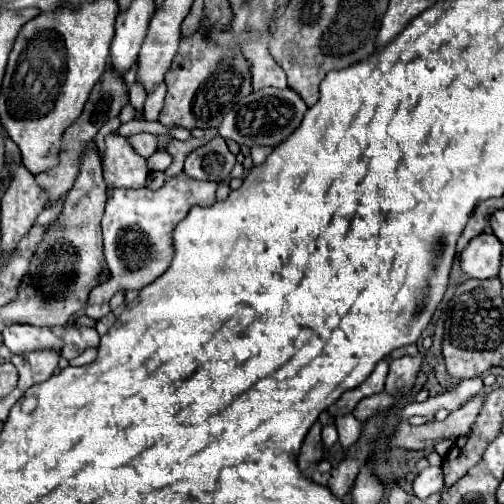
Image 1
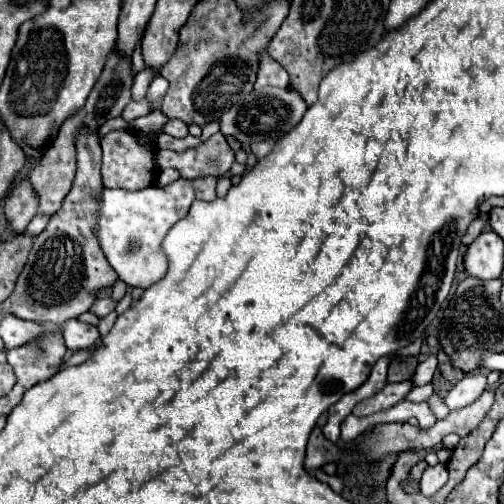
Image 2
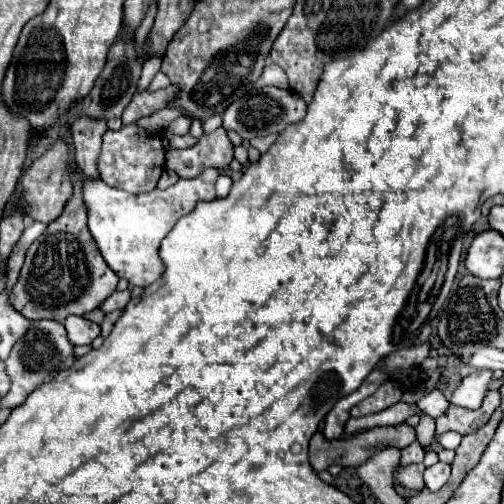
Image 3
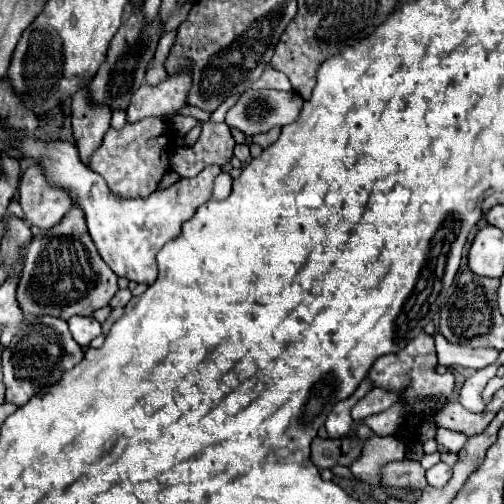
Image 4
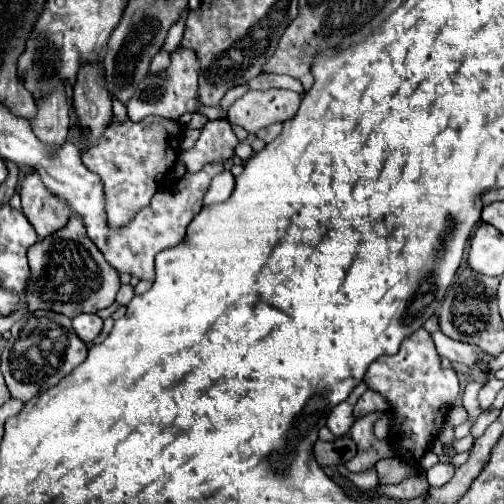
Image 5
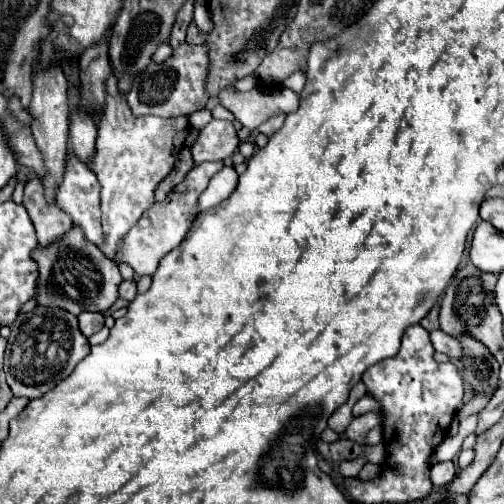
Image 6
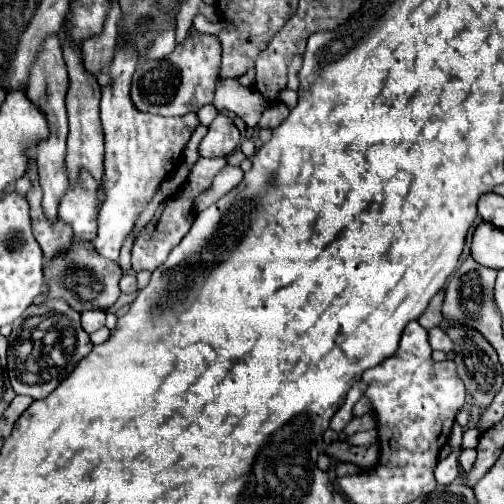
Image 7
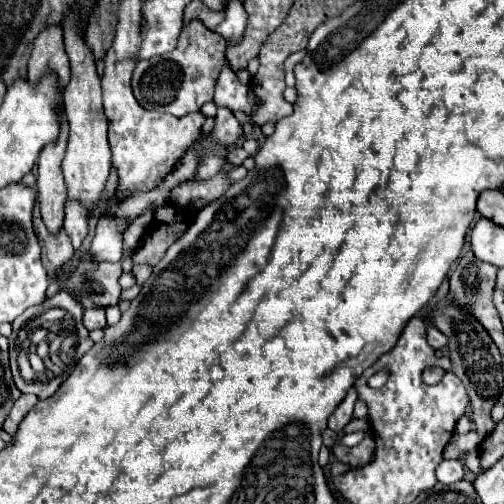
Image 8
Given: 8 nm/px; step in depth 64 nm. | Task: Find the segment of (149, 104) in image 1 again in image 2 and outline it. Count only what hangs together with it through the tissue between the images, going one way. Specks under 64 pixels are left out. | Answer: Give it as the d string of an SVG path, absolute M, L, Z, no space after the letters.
M156 76L148 88L148 96L152 96L152 100L156 100L156 108L160 108L160 102L162 102L162 96L166 94L166 90L168 90L168 80L162 76Z

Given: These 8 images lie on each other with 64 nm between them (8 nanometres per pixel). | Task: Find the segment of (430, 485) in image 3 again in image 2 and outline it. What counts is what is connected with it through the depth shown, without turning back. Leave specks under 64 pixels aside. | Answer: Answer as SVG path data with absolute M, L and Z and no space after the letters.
M438 464L438 466L428 466L422 474L420 480L420 492L424 492L426 496L432 496L434 492L438 492L448 480L448 468L446 464Z

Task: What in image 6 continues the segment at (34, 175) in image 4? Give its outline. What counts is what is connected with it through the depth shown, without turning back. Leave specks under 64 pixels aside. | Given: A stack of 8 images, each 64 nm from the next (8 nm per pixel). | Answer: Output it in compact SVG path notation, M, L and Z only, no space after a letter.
M40 178L26 182L24 206L28 208L30 220L36 228L38 244L42 248L46 248L72 230L72 220L68 220L68 216L64 212L60 212L60 208L56 204L52 204L52 208L48 208L42 188L44 186L42 186Z

